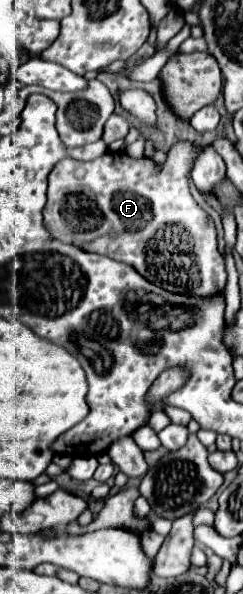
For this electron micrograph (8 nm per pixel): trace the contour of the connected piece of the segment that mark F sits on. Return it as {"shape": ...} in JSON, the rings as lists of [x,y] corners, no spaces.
{"shape":[[[177,141],[167,159],[159,165],[149,157],[133,159],[125,153],[107,153],[95,161],[61,159],[49,173],[47,205],[43,209],[45,227],[59,241],[129,263],[145,279],[167,291],[201,297],[221,291],[225,287],[227,273],[225,259],[217,251],[215,225],[211,217],[197,205],[189,189],[189,173],[203,147],[207,145]]]}

